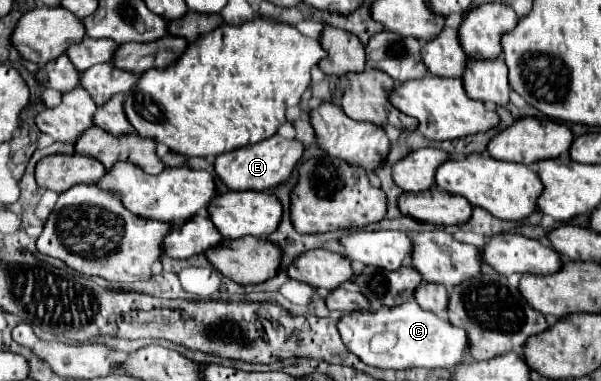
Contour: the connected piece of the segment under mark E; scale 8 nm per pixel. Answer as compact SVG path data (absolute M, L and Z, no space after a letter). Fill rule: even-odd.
M272 135L270 139L264 139L262 143L254 143L254 147L242 147L242 151L232 151L232 155L218 155L218 159L214 161L214 169L228 189L270 191L272 187L276 187L278 183L286 181L292 175L294 165L302 157L302 151L304 147L300 141Z

